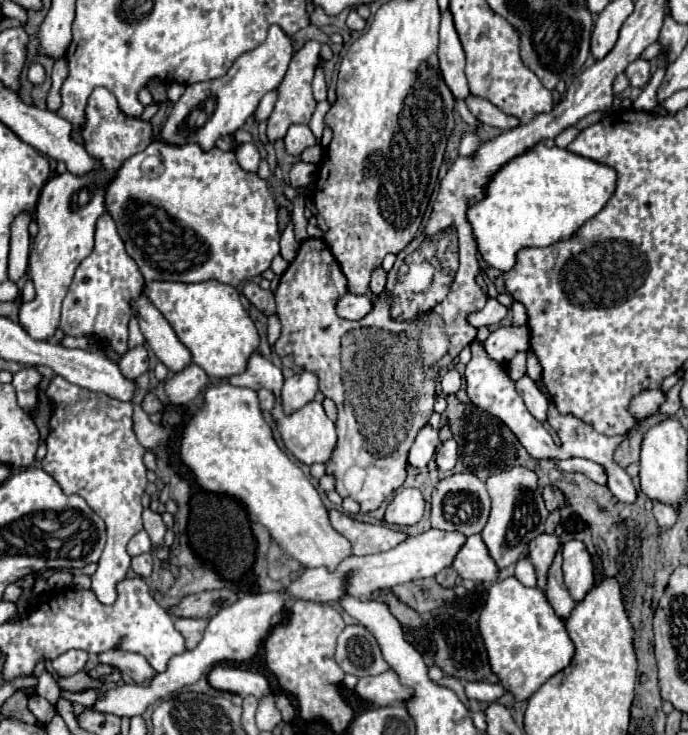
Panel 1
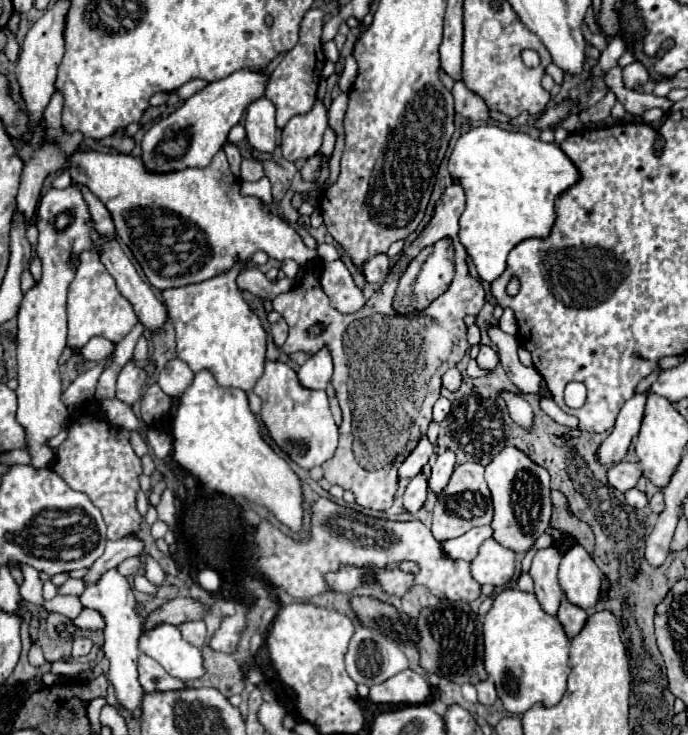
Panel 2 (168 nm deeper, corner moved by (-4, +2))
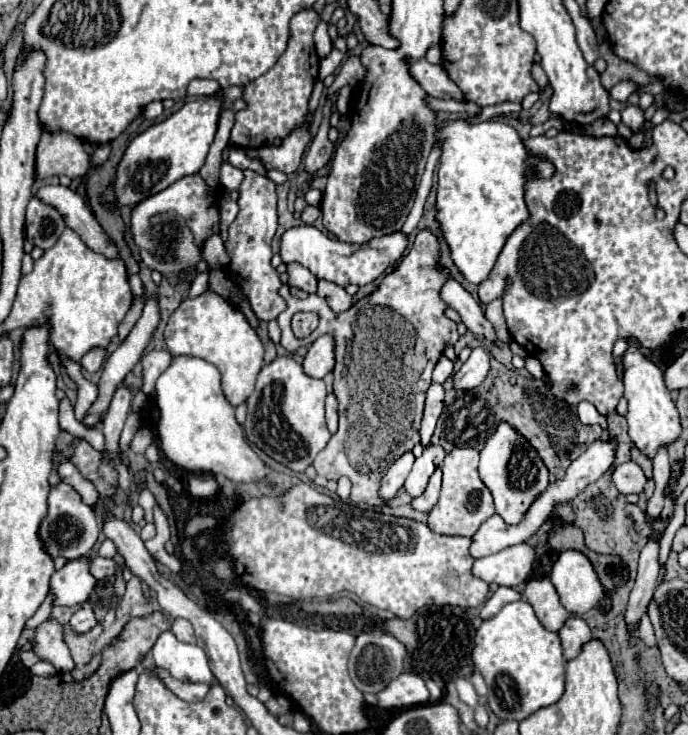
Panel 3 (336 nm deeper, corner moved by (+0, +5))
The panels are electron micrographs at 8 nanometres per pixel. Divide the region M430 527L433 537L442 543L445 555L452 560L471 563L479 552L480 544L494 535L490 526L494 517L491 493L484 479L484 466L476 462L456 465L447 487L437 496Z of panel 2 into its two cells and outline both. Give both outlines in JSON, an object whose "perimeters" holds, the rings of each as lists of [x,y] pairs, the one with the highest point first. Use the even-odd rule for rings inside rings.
{"perimeters":[[[[476,462],[456,465],[447,487],[438,494],[434,507],[430,529],[439,543],[463,536],[472,528],[490,525],[494,517],[494,506],[484,479],[484,466]]],[[[490,525],[475,527],[463,536],[443,541],[443,551],[452,560],[464,560],[471,563],[479,552],[480,544],[493,535],[494,531]]]]}

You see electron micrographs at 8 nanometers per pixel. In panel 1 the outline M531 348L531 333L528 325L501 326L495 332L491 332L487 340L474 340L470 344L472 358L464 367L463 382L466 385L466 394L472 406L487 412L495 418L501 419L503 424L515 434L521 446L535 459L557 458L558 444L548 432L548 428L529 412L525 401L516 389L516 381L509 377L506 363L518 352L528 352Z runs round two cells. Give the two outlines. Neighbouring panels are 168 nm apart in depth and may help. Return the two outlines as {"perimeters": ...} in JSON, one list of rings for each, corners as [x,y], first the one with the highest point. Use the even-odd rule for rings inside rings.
{"perimeters":[[[[528,325],[501,326],[491,332],[484,341],[484,349],[490,358],[506,365],[518,352],[528,352],[531,348],[531,333]]],[[[474,340],[470,344],[470,349],[472,358],[464,367],[463,382],[466,385],[466,394],[471,405],[477,406],[479,410],[483,410],[483,412],[487,412],[495,418],[501,419],[503,424],[515,434],[521,446],[527,450],[532,458],[557,458],[558,444],[554,442],[554,437],[548,432],[546,425],[538,422],[525,406],[525,401],[517,392],[516,381],[513,381],[507,374],[506,365],[489,357],[482,340]]]]}

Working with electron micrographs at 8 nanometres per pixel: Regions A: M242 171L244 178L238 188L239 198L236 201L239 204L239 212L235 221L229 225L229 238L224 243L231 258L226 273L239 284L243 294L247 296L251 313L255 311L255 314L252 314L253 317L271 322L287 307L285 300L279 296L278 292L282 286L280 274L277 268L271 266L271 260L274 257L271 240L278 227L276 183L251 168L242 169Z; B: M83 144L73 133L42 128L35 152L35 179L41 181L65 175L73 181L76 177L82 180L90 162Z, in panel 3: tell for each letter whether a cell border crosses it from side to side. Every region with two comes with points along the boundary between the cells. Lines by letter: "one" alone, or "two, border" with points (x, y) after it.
A: one
B: one

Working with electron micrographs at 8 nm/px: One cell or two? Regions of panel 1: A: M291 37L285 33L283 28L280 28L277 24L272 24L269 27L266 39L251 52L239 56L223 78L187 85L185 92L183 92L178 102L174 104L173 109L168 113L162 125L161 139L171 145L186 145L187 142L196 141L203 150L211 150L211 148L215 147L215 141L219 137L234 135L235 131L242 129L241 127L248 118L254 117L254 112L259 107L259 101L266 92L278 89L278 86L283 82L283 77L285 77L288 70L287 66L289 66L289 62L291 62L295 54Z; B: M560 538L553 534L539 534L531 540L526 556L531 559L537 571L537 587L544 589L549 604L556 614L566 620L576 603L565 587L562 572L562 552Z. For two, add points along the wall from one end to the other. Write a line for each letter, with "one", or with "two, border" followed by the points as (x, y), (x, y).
A: one
B: two, border (560, 544), (547, 570), (544, 588)

